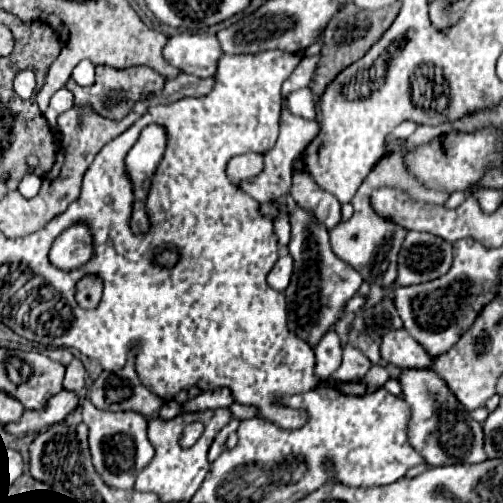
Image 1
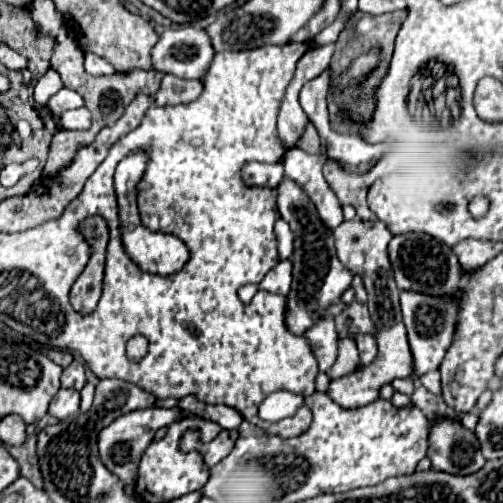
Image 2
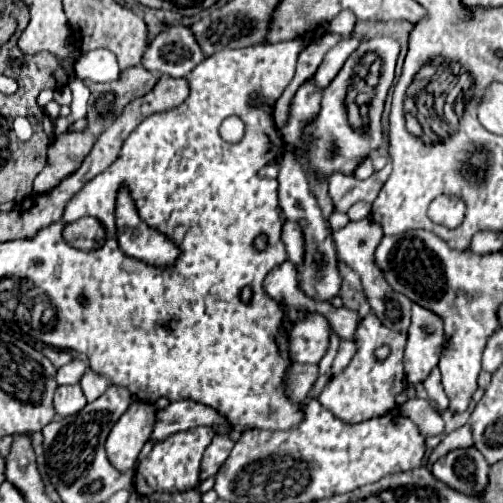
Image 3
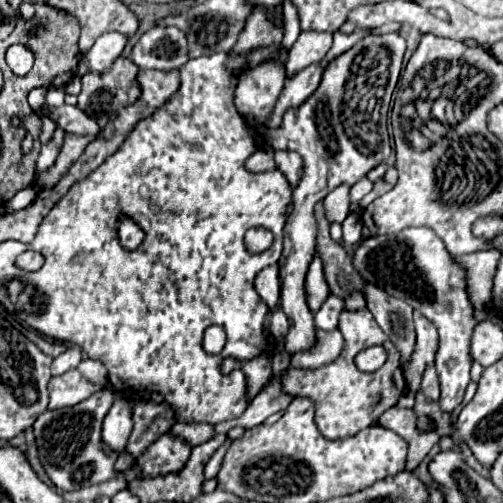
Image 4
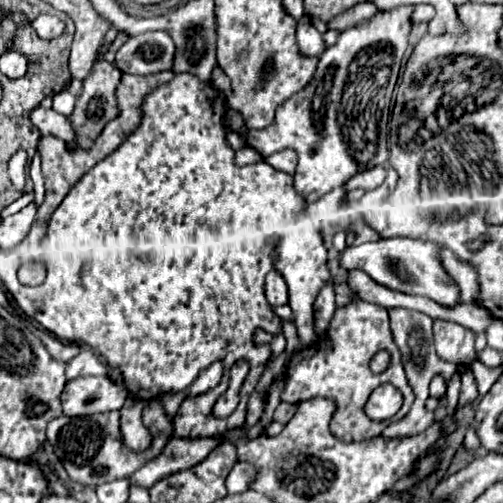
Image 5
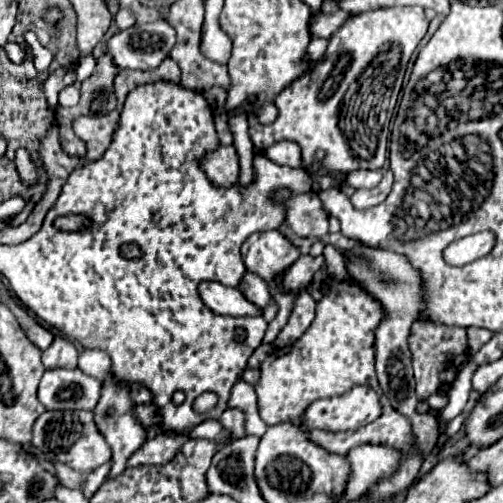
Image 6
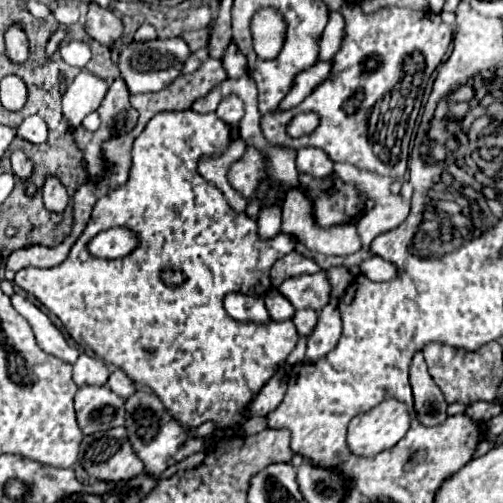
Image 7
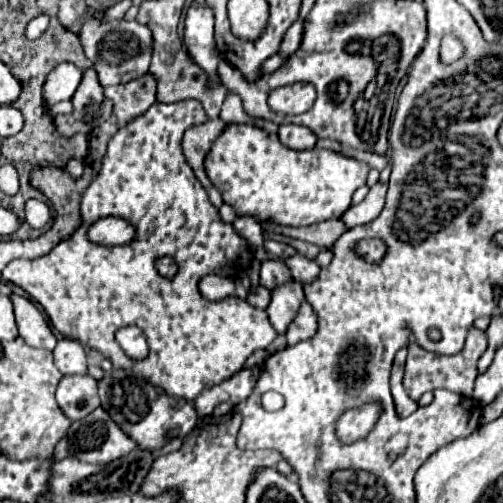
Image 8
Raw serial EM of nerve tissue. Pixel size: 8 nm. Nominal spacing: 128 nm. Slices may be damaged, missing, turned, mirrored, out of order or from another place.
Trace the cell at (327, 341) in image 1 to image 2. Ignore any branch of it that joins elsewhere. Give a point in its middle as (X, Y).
(324, 338)

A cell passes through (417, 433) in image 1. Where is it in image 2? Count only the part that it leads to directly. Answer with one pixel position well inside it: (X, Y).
(453, 450)

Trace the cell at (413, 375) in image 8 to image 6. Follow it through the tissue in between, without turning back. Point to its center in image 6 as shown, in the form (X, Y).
(439, 352)

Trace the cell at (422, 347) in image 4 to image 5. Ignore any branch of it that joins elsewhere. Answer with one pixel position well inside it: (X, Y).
(456, 343)

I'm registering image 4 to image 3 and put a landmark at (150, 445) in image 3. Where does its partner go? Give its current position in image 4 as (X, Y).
(141, 440)

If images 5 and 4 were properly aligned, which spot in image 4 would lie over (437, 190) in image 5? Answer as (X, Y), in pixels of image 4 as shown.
(439, 188)

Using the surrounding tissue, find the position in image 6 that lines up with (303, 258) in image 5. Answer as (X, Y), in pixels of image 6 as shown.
(288, 259)

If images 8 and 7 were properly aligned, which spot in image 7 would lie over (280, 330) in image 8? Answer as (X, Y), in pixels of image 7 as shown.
(299, 344)

